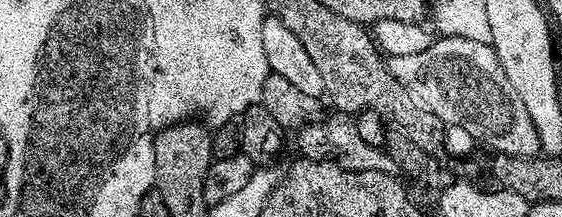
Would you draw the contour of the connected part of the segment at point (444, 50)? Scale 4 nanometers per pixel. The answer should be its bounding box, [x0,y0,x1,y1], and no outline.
[388,36,541,157]

